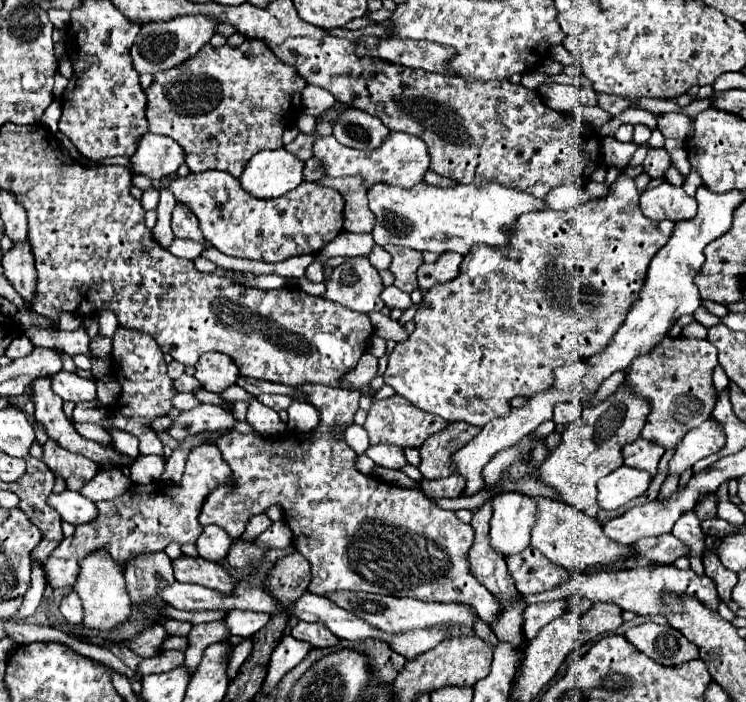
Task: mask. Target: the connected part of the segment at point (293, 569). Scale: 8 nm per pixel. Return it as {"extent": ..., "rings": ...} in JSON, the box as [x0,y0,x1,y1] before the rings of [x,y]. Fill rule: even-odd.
{"extent":[268,552,312,604],"rings":[[[294,552],[276,562],[276,568],[268,576],[268,592],[280,600],[280,604],[292,604],[298,600],[312,580],[310,564],[300,552]]]}

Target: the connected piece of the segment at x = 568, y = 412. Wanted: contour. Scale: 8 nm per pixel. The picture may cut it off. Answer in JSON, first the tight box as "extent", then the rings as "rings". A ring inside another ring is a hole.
{"extent":[554,402,582,424],"rings":[[[564,402],[564,404],[556,404],[554,408],[554,422],[556,424],[572,424],[580,418],[582,414],[582,406],[580,404],[570,404],[570,402]]]}

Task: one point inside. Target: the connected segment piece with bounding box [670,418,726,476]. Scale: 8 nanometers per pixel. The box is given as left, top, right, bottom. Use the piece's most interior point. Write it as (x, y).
(709, 438)

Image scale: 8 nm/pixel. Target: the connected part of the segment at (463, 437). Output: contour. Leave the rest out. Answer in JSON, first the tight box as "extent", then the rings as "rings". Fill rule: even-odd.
{"extent":[420,422,480,480],"rings":[[[452,422],[448,424],[442,432],[432,434],[422,446],[420,446],[420,472],[424,474],[426,480],[434,478],[446,478],[452,474],[452,452],[458,452],[468,440],[472,440],[480,428],[464,422]]]}

